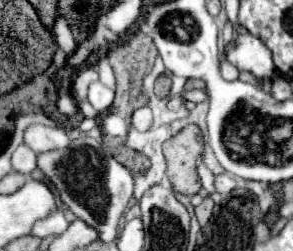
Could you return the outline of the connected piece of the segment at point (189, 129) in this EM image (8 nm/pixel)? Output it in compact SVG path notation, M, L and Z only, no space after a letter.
M185 126L179 134L163 144L163 154L167 160L167 176L173 188L181 194L193 196L201 190L201 180L197 174L197 160L203 152L203 136L197 126Z

